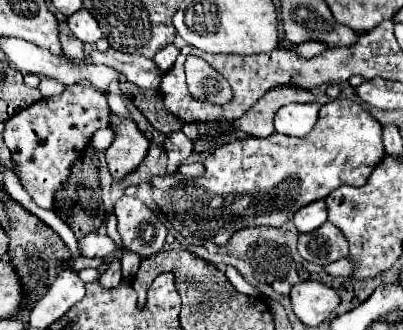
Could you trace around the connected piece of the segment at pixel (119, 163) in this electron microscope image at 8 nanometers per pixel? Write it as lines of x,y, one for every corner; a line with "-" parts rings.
111,114
109,128
113,130
115,138
109,146
107,164
111,170
111,176
115,180
121,180
125,174
135,170
139,162
145,158
149,140
143,136
143,132
137,128
137,124
131,118
121,118
117,114

